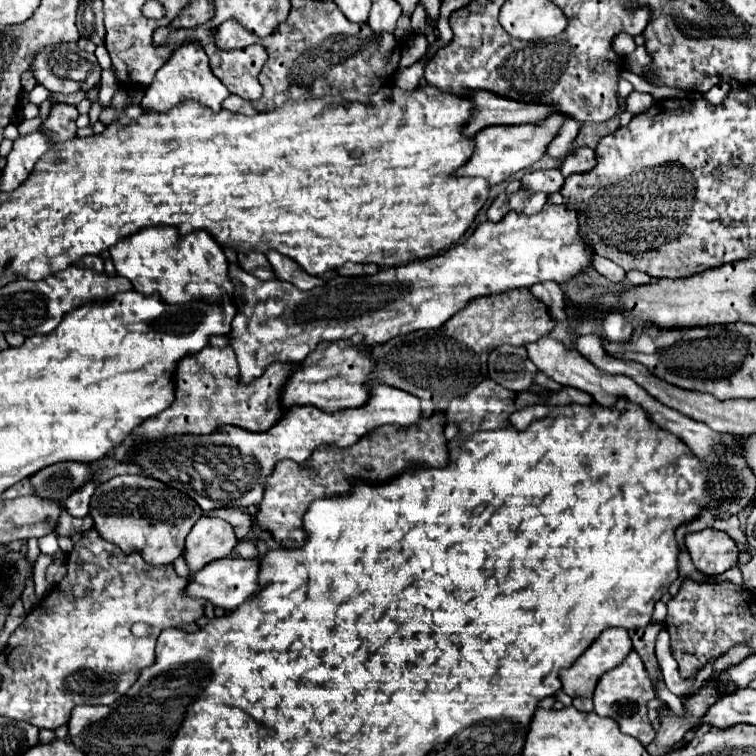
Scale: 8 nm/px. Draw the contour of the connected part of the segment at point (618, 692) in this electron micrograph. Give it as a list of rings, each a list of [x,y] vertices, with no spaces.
[[[630,651],[628,657],[614,669],[606,671],[598,683],[596,683],[596,689],[594,689],[594,711],[600,715],[600,717],[610,717],[614,719],[618,725],[620,725],[620,731],[626,733],[626,735],[632,735],[636,737],[644,747],[650,745],[656,737],[656,731],[654,727],[650,725],[650,719],[646,715],[648,711],[648,701],[654,699],[656,693],[654,693],[654,683],[642,663],[642,659],[638,657],[636,651]]]

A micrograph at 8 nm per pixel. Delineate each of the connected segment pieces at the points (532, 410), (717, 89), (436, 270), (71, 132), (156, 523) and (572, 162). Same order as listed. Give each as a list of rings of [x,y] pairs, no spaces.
[[[532,405],[532,407],[526,407],[526,409],[520,409],[520,411],[514,411],[510,415],[510,425],[516,427],[518,431],[524,431],[534,419],[542,419],[550,413],[550,407],[542,407],[542,405]]]
[[[722,83],[722,85],[714,85],[704,97],[706,97],[706,101],[710,101],[712,105],[720,105],[728,91],[730,91],[730,85],[728,85],[728,83]]]
[[[546,203],[536,215],[508,213],[498,223],[486,221],[478,225],[470,239],[436,257],[380,269],[372,277],[332,275],[312,291],[294,289],[280,279],[260,281],[230,263],[229,275],[236,289],[242,289],[240,299],[244,301],[228,335],[238,357],[240,381],[250,383],[262,373],[258,371],[258,351],[264,351],[270,359],[276,353],[274,359],[280,363],[300,363],[322,341],[350,339],[360,333],[366,345],[378,345],[398,335],[438,329],[472,299],[532,287],[540,281],[568,283],[592,267],[592,257],[594,249],[580,235],[576,211]]]
[[[56,103],[52,105],[46,121],[40,125],[40,131],[46,133],[52,141],[68,141],[76,137],[76,119],[79,112],[74,105]]]
[[[116,475],[100,483],[92,501],[90,515],[96,531],[124,553],[140,553],[152,565],[168,565],[182,555],[184,541],[202,515],[198,503],[178,489],[170,489],[162,481],[142,475]]]
[[[580,147],[576,151],[570,151],[560,167],[562,175],[568,177],[568,175],[574,175],[574,173],[586,173],[590,169],[594,169],[596,165],[596,153],[594,149],[590,147]]]

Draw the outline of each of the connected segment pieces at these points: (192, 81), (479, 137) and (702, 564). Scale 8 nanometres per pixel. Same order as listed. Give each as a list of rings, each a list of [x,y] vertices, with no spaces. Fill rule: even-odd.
[[[184,43],[182,47],[178,47],[172,57],[158,69],[154,81],[150,83],[150,87],[146,89],[146,95],[142,99],[142,109],[144,111],[170,111],[172,107],[176,107],[182,101],[194,99],[200,101],[204,105],[208,105],[214,111],[222,109],[222,101],[230,95],[230,91],[226,89],[226,85],[212,73],[210,63],[208,63],[208,55],[204,53],[204,49],[198,43]]]
[[[554,111],[542,123],[524,123],[524,125],[510,125],[510,127],[486,127],[474,135],[476,147],[472,159],[458,169],[458,175],[472,175],[472,177],[486,177],[492,185],[506,181],[508,177],[516,175],[522,169],[528,169],[532,163],[544,157],[548,145],[558,135],[560,127],[568,119],[566,113]]]
[[[702,529],[698,533],[686,535],[686,549],[692,557],[694,567],[712,577],[722,575],[738,563],[738,545],[730,539],[728,533],[716,529]]]

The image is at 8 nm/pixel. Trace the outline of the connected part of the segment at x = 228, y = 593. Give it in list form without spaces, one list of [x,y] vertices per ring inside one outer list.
[[[218,559],[206,565],[206,569],[198,571],[192,575],[192,585],[188,587],[188,593],[192,597],[202,597],[208,599],[212,605],[222,607],[226,611],[236,609],[242,605],[248,597],[258,593],[258,569],[260,569],[260,559]]]

